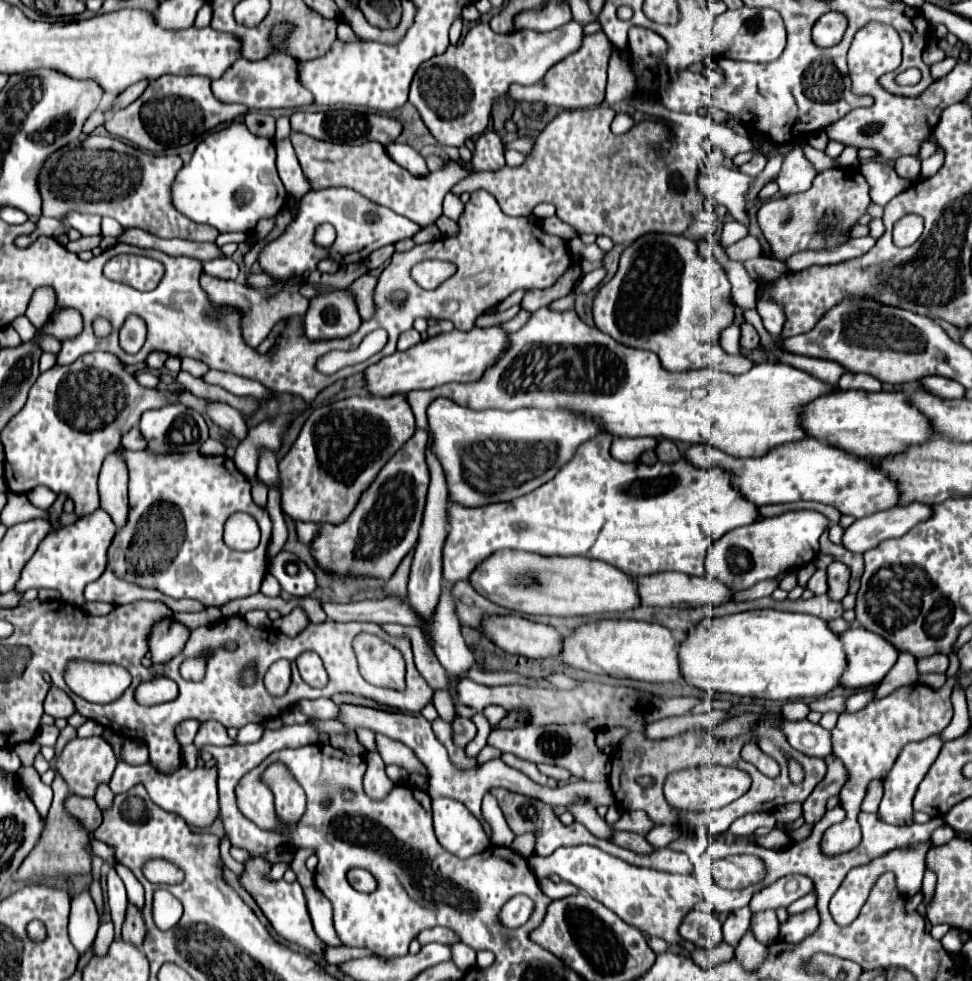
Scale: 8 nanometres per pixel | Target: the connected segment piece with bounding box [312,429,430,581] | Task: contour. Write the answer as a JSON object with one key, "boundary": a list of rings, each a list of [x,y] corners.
{"boundary":[[[416,429],[414,437],[382,467],[376,481],[364,491],[352,515],[340,525],[322,525],[322,533],[312,543],[316,561],[342,575],[372,575],[388,581],[400,561],[414,549],[426,505],[428,469],[424,461],[426,431]]]}

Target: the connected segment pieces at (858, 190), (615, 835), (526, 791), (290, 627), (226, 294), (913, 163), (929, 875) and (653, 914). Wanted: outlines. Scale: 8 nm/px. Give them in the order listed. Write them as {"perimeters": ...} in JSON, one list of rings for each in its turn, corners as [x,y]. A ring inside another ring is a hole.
{"perimeters":[[[[828,169],[816,175],[812,187],[804,193],[796,193],[780,199],[766,201],[757,212],[757,221],[772,247],[772,253],[778,261],[786,261],[794,253],[808,249],[822,249],[824,241],[816,235],[816,217],[822,213],[834,211],[840,218],[839,226],[846,229],[856,225],[862,215],[866,215],[870,207],[870,185],[858,169]]],[[[612,831],[610,841],[616,843],[616,845],[620,845],[620,847],[624,847],[624,849],[636,851],[636,853],[652,853],[652,847],[646,843],[646,839],[642,835],[636,835],[636,833]]],[[[342,705],[340,707],[342,715],[340,715],[340,721],[346,723],[352,733],[348,737],[344,735],[332,735],[330,737],[330,743],[336,747],[336,749],[342,749],[344,753],[352,753],[352,755],[364,755],[362,749],[360,749],[360,743],[356,739],[356,727],[368,727],[372,729],[374,733],[382,733],[390,739],[396,739],[396,741],[402,741],[406,747],[410,747],[414,751],[414,755],[420,759],[420,763],[426,767],[428,771],[428,793],[430,797],[452,797],[460,803],[464,803],[468,807],[468,811],[472,815],[476,815],[478,820],[482,823],[486,834],[490,838],[492,830],[484,818],[481,812],[482,795],[488,793],[490,789],[494,787],[504,787],[508,791],[514,791],[514,793],[522,793],[522,795],[528,795],[528,797],[536,797],[552,807],[556,805],[564,805],[568,807],[574,797],[578,795],[584,795],[586,797],[586,785],[594,785],[594,783],[586,783],[586,781],[570,781],[562,787],[556,787],[556,789],[550,789],[550,787],[542,787],[538,783],[534,783],[530,777],[526,777],[524,773],[520,773],[518,769],[512,769],[508,767],[502,759],[492,759],[492,761],[486,761],[482,765],[476,765],[476,767],[470,767],[470,769],[460,769],[456,767],[450,757],[448,757],[448,751],[446,747],[436,739],[434,731],[432,731],[432,725],[422,717],[422,715],[402,715],[402,713],[386,713],[386,711],[378,711],[378,709],[366,709],[366,707],[356,707],[356,705]]],[[[294,609],[290,615],[284,615],[284,617],[274,621],[274,629],[278,629],[280,633],[286,633],[288,637],[294,637],[306,625],[308,625],[308,617],[306,617],[306,613],[302,609]]],[[[202,275],[200,277],[200,285],[210,295],[208,301],[210,301],[212,307],[216,307],[216,309],[232,309],[232,311],[236,311],[240,315],[242,339],[250,347],[258,347],[268,337],[268,333],[272,331],[272,327],[282,317],[304,317],[306,311],[308,311],[308,305],[310,305],[310,301],[306,297],[302,297],[300,293],[290,295],[286,289],[280,291],[278,295],[274,295],[274,297],[266,297],[262,291],[250,289],[244,283],[238,283],[238,281],[220,281],[220,279],[214,279],[214,277],[208,277],[208,275]],[[266,317],[274,325],[262,325],[262,321],[266,321]]],[[[900,157],[900,159],[896,159],[894,169],[902,179],[908,179],[912,183],[920,177],[920,159],[918,157]]],[[[926,869],[926,873],[924,873],[924,887],[922,887],[922,891],[924,891],[924,903],[926,903],[926,901],[930,901],[934,885],[936,885],[934,871],[932,871],[932,869]]],[[[592,845],[562,847],[548,857],[532,855],[528,859],[528,865],[538,879],[558,875],[562,881],[572,883],[574,887],[578,887],[580,891],[588,893],[592,899],[600,901],[604,907],[614,911],[622,921],[638,927],[644,935],[662,937],[666,943],[684,945],[684,941],[678,935],[680,919],[698,901],[702,901],[702,891],[690,875],[674,875],[656,869],[636,867]]]]}

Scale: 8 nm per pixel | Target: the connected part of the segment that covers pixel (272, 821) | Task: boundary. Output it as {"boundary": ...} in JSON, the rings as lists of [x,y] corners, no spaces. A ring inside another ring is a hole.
{"boundary":[[[260,763],[256,769],[252,769],[240,779],[236,787],[238,807],[258,827],[276,829],[276,825],[280,823],[276,821],[276,815],[274,815],[272,791],[266,789],[266,783],[260,779],[260,769],[266,769],[266,763]]]}

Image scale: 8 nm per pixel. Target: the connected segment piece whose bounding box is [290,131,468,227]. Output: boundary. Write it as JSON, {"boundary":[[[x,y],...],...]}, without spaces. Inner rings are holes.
{"boundary":[[[296,131],[290,133],[290,141],[296,149],[302,171],[310,179],[314,191],[326,187],[354,189],[356,193],[362,193],[362,197],[378,205],[390,207],[392,211],[408,217],[420,227],[434,223],[442,215],[442,199],[452,189],[452,185],[456,185],[460,179],[468,175],[468,171],[464,171],[460,165],[450,161],[442,171],[434,171],[426,177],[414,177],[404,167],[394,163],[388,157],[386,149],[374,141],[368,141],[364,145],[340,145],[340,143],[320,141]]]}

